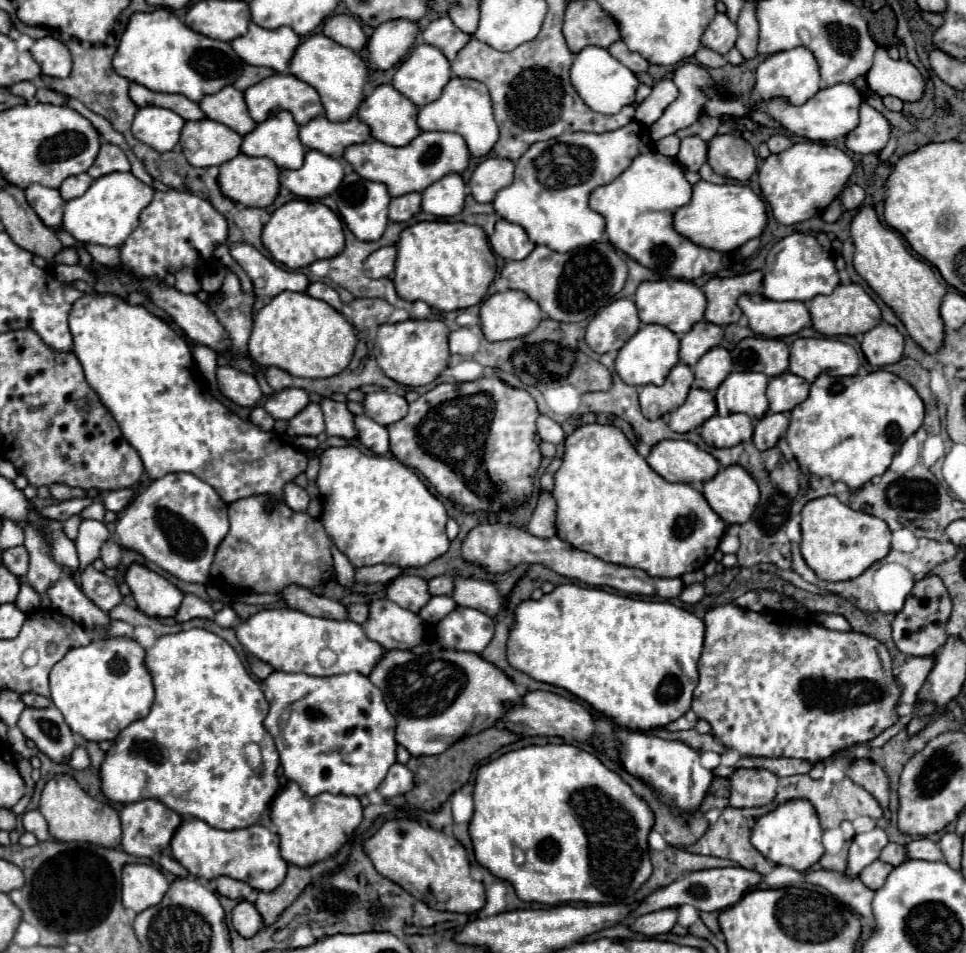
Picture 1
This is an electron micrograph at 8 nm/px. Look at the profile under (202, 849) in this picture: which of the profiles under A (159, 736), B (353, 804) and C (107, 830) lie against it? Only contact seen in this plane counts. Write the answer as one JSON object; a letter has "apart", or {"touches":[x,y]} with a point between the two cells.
{"A":{"touches":[219,828]},"B":{"touches":[279,846]},"C":"apart"}

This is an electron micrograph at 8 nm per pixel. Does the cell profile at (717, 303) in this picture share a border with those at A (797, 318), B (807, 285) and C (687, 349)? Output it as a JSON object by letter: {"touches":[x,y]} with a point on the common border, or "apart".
{"A":{"touches":[740,296]},"B":{"touches":[761,281]},"C":{"touches":[713,322]}}

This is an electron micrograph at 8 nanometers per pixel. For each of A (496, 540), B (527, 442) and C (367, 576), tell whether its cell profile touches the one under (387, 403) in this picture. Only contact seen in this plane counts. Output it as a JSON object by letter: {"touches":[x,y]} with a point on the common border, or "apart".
{"A":"apart","B":{"touches":[400,418]},"C":"apart"}

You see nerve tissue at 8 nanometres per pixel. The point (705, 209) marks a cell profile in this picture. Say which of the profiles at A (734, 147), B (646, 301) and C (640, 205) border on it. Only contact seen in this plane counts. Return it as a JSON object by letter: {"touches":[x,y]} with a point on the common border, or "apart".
{"A":{"touches":[738,182]},"B":"apart","C":{"touches":[688,238]}}

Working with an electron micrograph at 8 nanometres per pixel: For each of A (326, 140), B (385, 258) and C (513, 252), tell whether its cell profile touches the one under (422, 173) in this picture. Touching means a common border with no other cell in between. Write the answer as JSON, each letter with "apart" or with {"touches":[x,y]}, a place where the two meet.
{"A":{"touches":[354,144]},"B":"apart","C":"apart"}

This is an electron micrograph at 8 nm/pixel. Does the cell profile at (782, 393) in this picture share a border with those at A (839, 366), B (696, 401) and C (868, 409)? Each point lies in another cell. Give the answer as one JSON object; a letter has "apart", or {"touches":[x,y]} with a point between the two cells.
{"A":{"touches":[799,376]},"B":"apart","C":{"touches":[803,401]}}

